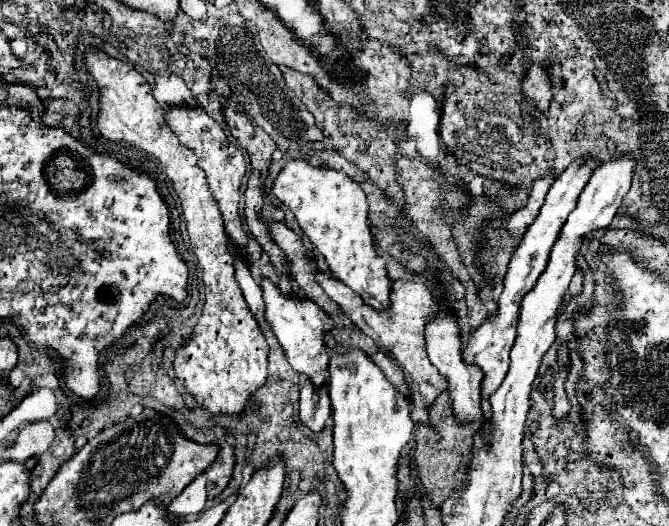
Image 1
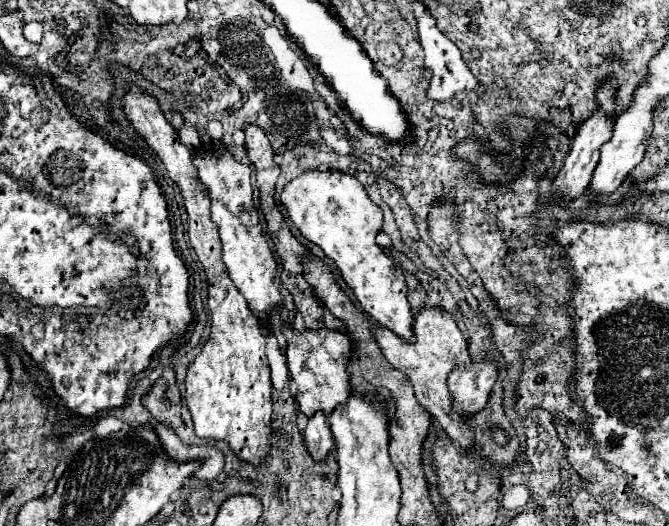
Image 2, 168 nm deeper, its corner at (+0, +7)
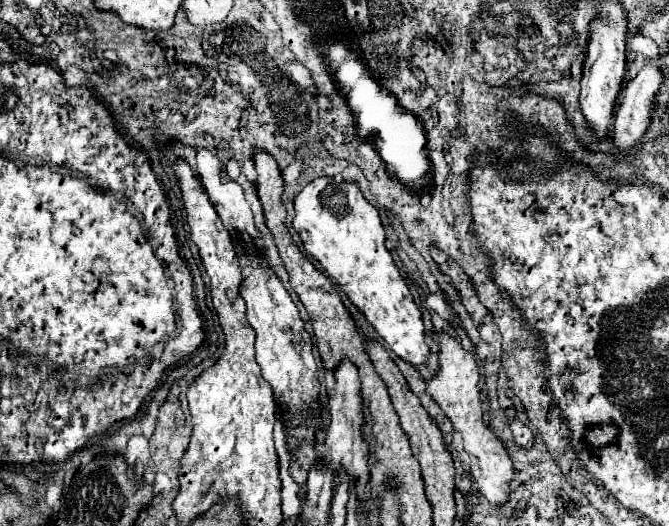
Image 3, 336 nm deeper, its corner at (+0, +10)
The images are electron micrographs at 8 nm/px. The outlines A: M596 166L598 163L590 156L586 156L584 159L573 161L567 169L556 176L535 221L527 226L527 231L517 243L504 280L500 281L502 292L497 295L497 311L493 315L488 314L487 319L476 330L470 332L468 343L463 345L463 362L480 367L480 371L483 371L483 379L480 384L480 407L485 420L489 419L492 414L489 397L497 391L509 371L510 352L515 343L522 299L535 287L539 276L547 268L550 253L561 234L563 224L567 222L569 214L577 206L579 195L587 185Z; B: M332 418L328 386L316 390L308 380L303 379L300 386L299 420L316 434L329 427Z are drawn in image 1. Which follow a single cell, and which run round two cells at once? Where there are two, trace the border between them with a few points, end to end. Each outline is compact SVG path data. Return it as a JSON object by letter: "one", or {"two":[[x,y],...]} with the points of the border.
{"A":"one","B":"one"}

